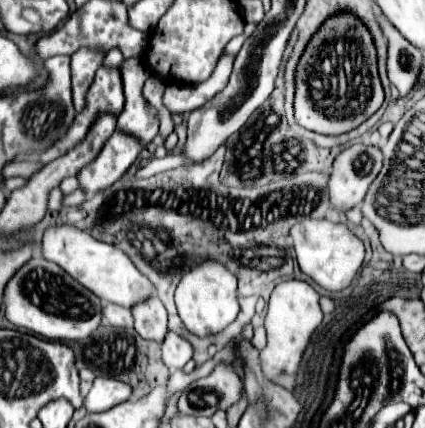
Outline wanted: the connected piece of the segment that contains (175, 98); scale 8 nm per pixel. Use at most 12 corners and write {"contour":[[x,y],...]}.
{"contour":[[221,55],[207,81],[167,85],[169,113],[201,107],[225,87],[233,57]]}

